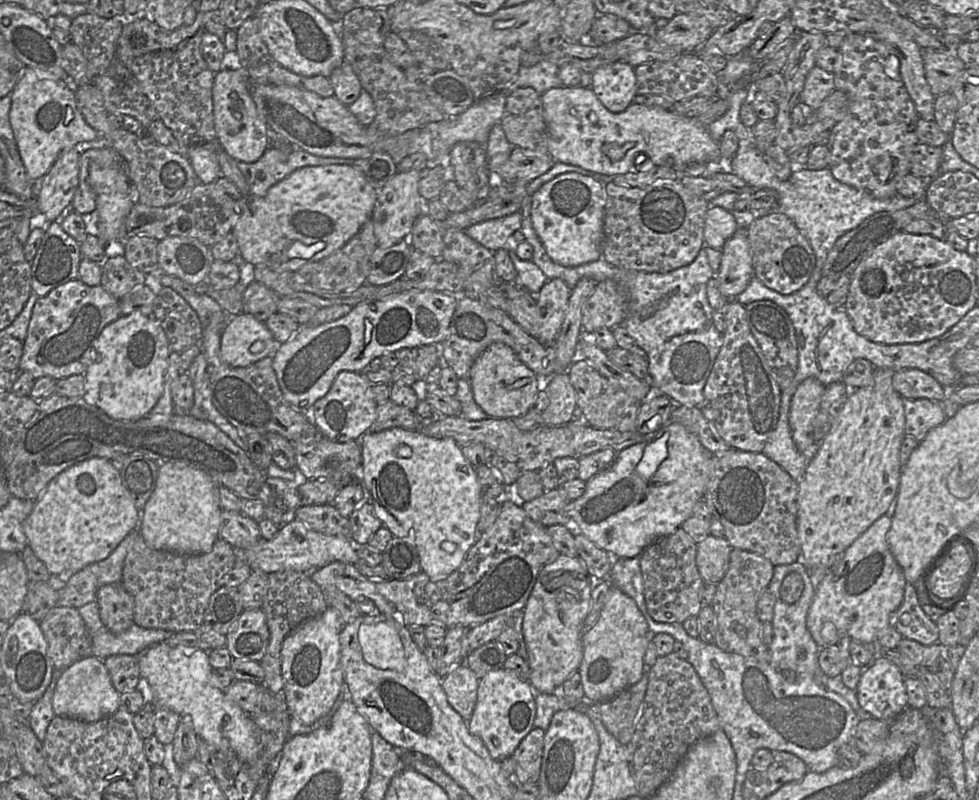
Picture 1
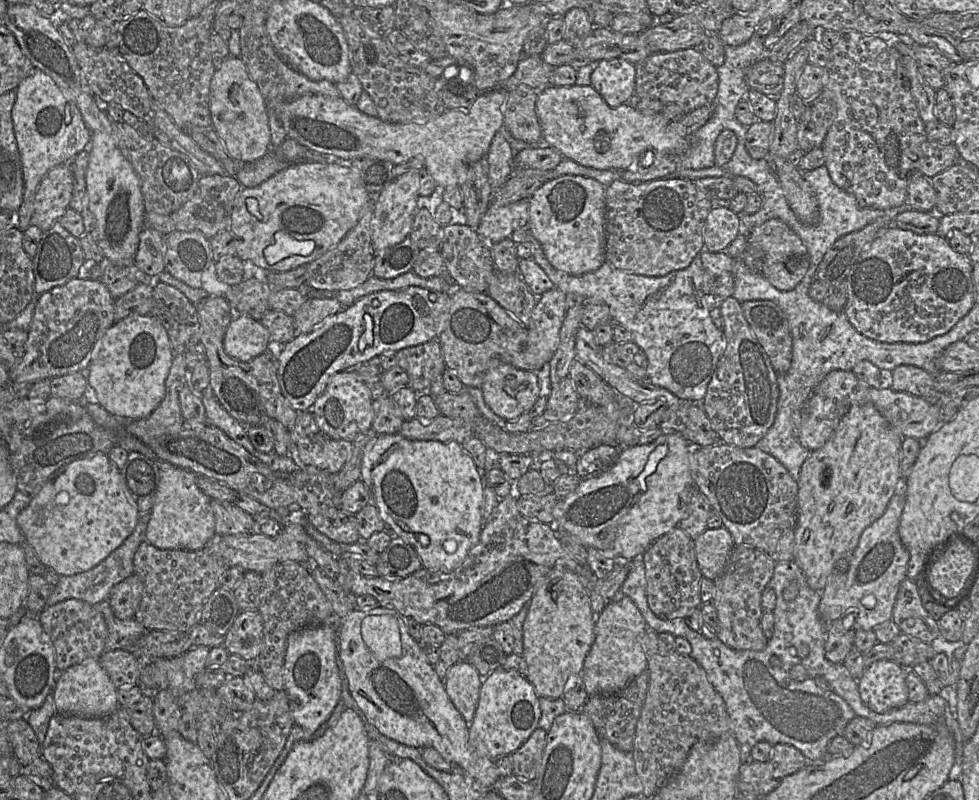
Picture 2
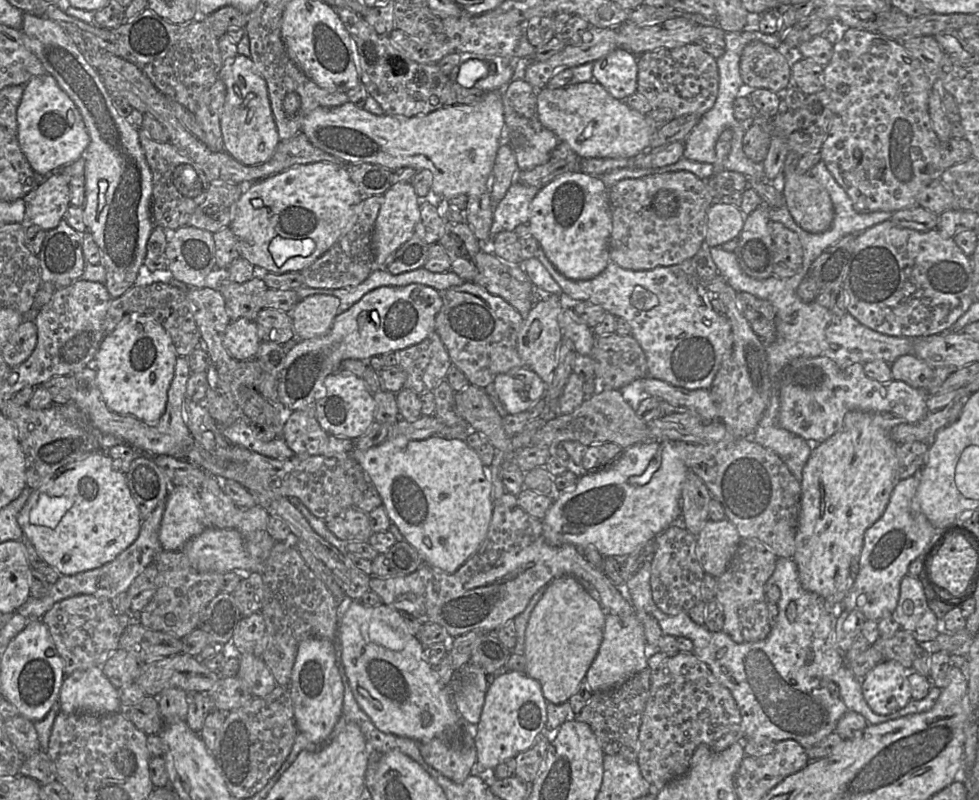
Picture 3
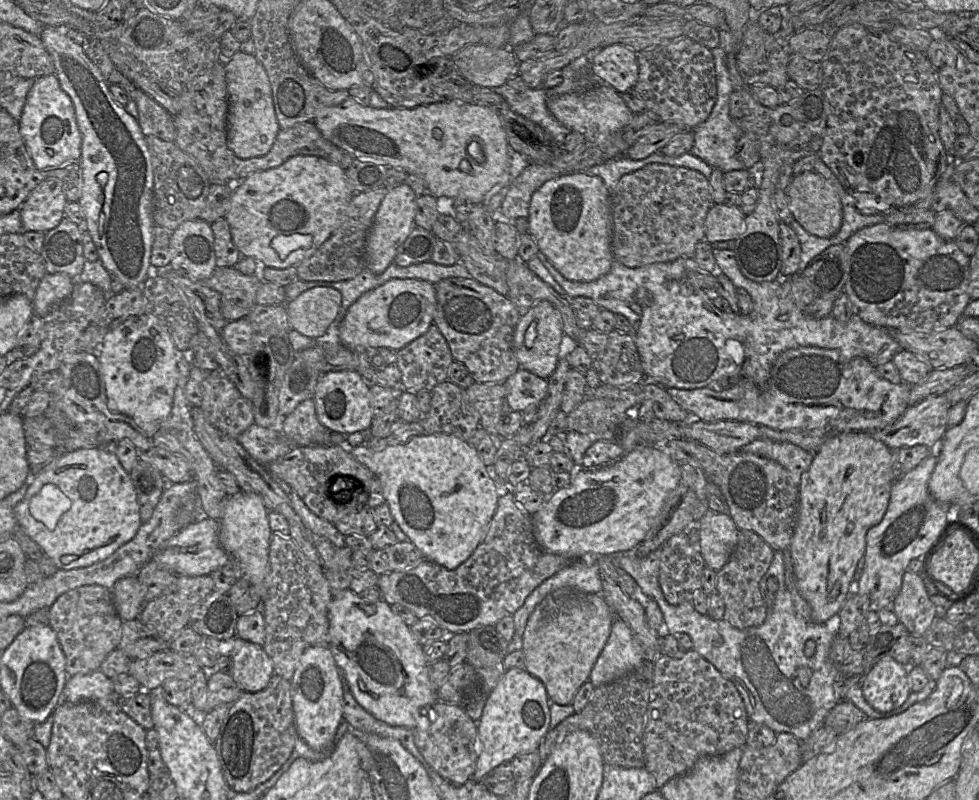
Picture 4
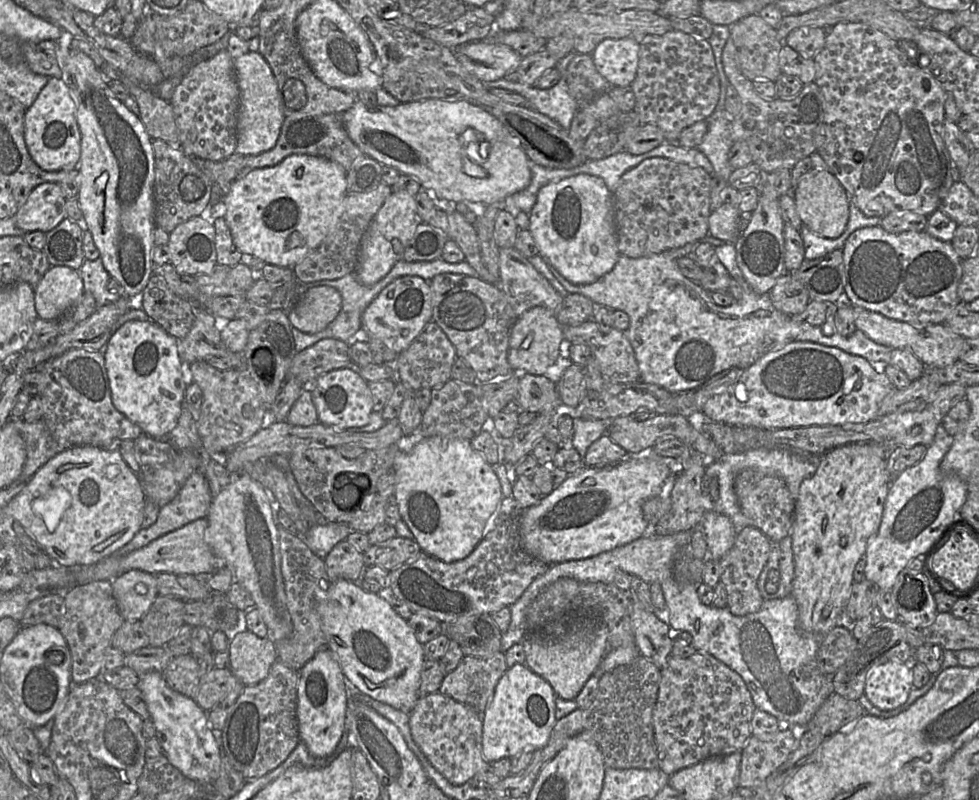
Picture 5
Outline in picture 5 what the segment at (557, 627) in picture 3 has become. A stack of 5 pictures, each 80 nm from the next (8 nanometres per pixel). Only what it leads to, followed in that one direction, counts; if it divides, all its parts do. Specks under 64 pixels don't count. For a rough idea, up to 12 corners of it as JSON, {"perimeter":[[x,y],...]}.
{"perimeter":[[607,628],[528,633],[525,664],[575,700],[606,654]]}

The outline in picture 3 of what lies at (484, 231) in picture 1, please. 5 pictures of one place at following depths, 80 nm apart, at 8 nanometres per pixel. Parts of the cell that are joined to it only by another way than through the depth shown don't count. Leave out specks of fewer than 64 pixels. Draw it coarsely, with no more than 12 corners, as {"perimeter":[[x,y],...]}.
{"perimeter":[[514,181],[494,205],[491,238],[529,221],[539,188]]}

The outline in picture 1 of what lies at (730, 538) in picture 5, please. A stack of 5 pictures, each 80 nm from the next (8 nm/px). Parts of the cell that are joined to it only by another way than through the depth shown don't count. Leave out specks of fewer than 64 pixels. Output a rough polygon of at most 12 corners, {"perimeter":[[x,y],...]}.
{"perimeter":[[711,534],[697,544],[696,565],[704,582],[723,579],[732,549]]}

